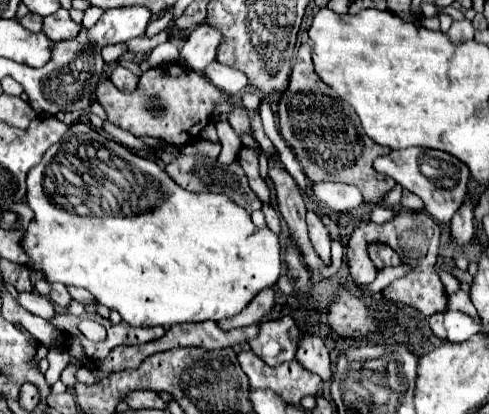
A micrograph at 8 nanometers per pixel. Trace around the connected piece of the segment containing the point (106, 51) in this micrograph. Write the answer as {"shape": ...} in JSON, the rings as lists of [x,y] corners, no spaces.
{"shape":[[[125,44],[108,45],[102,48],[101,55],[105,63],[110,63],[122,56],[127,48]]]}

